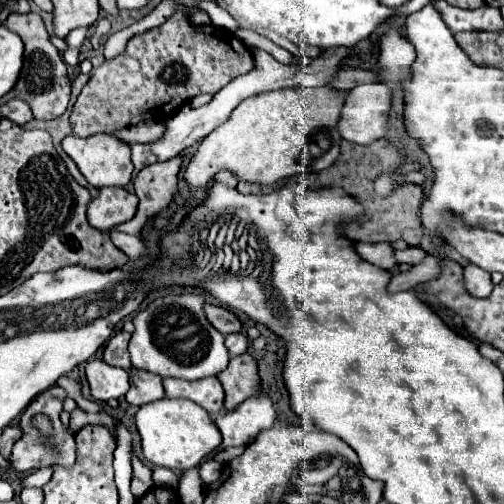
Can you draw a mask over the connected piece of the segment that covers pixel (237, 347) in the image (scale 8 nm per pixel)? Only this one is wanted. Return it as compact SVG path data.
M230 333L226 335L226 347L230 351L230 355L240 355L240 353L246 353L248 351L248 339L246 335L242 333Z

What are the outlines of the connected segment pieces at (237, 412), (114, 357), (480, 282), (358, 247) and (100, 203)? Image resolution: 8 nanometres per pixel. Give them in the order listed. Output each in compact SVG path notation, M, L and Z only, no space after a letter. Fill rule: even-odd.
M260 387L260 393L242 401L236 409L228 411L224 409L216 419L216 427L222 433L222 443L216 451L208 455L208 459L214 459L220 451L236 445L248 445L252 439L262 431L270 429L274 425L276 411L274 403L266 391L266 387Z
M122 329L116 335L112 335L104 349L104 361L108 365L130 371L132 363L130 363L130 355L128 355L128 341L130 341L130 333L126 333Z
M468 263L464 267L464 287L474 297L488 297L494 285L492 285L488 271L482 271L478 265Z
M356 243L354 251L366 259L368 263L382 267L382 269L394 269L396 259L392 257L392 245L390 243Z
M104 187L100 195L88 205L88 221L100 231L110 231L116 225L126 223L138 209L138 197L118 187Z

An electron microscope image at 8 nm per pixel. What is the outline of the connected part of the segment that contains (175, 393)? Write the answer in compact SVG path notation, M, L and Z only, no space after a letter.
M166 377L164 391L166 391L166 397L184 397L198 403L210 415L216 415L224 409L224 391L216 377L204 377L196 381Z

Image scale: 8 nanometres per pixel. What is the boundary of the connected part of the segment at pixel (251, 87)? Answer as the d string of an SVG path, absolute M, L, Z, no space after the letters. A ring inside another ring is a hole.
M360 41L354 49L338 49L338 47L332 47L332 49L326 49L324 55L316 61L310 61L308 65L282 65L280 61L276 61L270 53L266 53L264 49L258 49L254 47L252 53L254 53L254 59L256 59L256 67L246 73L246 75L240 75L236 77L234 81L230 81L226 87L222 87L210 103L206 103L204 107L198 107L198 109L192 109L190 105L182 105L174 117L168 119L166 123L166 133L160 141L154 141L154 143L132 143L130 149L132 149L132 163L134 163L134 169L140 171L144 169L146 165L152 165L152 163L160 163L160 161L168 161L176 155L180 155L182 149L194 145L196 141L200 141L202 137L206 137L208 133L212 133L216 127L220 127L222 123L226 123L226 119L230 117L230 113L248 97L254 97L254 95L260 95L260 93L268 93L268 91L278 91L278 89L288 89L288 87L322 87L326 85L334 71L338 71L338 65L342 61L342 57L346 55L358 55L362 51L370 51L372 45L368 41Z

